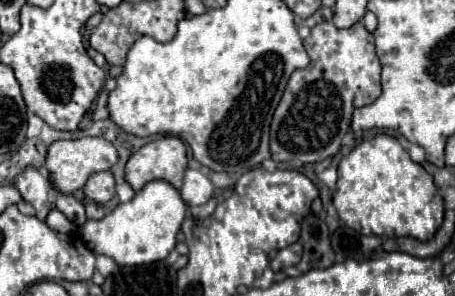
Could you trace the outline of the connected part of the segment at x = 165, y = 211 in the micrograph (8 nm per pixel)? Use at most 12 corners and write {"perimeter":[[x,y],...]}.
{"perimeter":[[170,183],[78,231],[96,255],[148,265],[174,249],[186,209]]}

